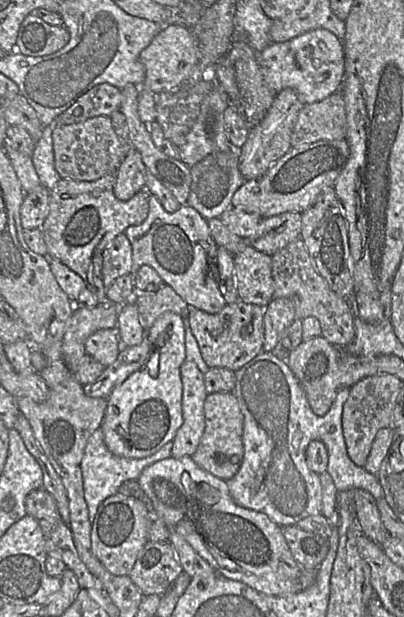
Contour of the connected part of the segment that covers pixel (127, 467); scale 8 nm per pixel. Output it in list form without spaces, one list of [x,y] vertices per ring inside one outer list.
[[[101,427],[96,429],[89,437],[85,446],[84,455],[81,460],[81,470],[83,477],[84,497],[89,511],[89,519],[92,523],[98,507],[109,496],[118,492],[124,481],[138,479],[141,472],[149,465],[171,457],[173,442],[167,442],[156,453],[144,458],[125,458],[114,455],[109,451],[104,442]]]

